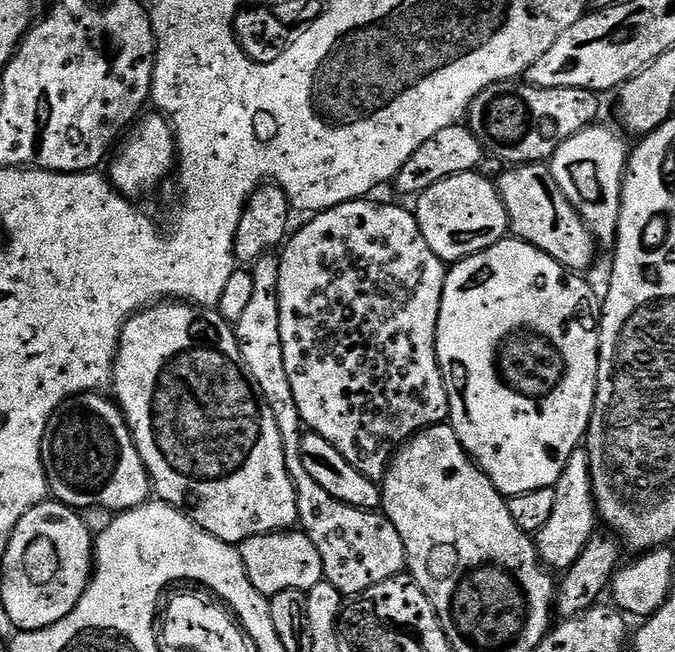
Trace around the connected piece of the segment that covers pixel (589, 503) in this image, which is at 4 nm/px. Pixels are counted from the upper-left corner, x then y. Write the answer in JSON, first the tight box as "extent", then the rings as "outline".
{"extent":[535,446,598,570],"outline":[[[581,446],[570,454],[566,462],[566,470],[558,478],[554,494],[554,511],[546,521],[546,526],[535,533],[536,553],[540,555],[540,563],[549,570],[566,570],[586,550],[586,542],[598,532],[598,513],[596,499],[592,493],[592,479],[590,478],[590,458],[587,447]]]}

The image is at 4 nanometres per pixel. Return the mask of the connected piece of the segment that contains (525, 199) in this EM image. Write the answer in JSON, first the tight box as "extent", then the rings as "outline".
{"extent":[498,163,598,273],"outline":[[[539,163],[512,166],[504,171],[508,172],[501,174],[498,187],[502,202],[506,206],[511,235],[542,250],[571,273],[587,273],[587,268],[596,260],[598,245],[586,222],[582,222],[578,210],[574,210],[566,194],[562,194],[551,167]]]}

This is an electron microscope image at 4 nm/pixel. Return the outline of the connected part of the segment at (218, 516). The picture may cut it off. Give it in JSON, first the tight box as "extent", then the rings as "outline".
{"extent":[111,302,298,545],"outline":[[[161,302],[150,308],[143,308],[128,319],[124,333],[120,336],[120,345],[116,351],[116,363],[112,366],[111,387],[116,388],[114,399],[124,414],[124,421],[136,443],[138,454],[146,466],[155,495],[172,508],[179,508],[187,514],[202,530],[214,534],[227,544],[241,545],[255,536],[265,536],[271,532],[287,532],[298,524],[298,506],[296,505],[296,487],[292,485],[290,474],[286,470],[286,458],[282,438],[278,434],[278,422],[274,422],[274,410],[266,406],[262,394],[256,388],[254,378],[246,370],[242,350],[238,350],[238,338],[235,327],[220,317],[219,311],[201,308],[187,302]]]}

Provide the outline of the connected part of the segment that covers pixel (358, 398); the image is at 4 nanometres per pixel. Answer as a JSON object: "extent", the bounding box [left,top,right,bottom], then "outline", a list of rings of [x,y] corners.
{"extent":[278,198,448,482],"outline":[[[365,198],[339,204],[325,212],[315,213],[309,219],[312,220],[309,224],[302,225],[297,232],[295,229],[279,253],[278,290],[282,354],[286,358],[286,374],[290,378],[290,390],[294,390],[294,402],[298,402],[300,417],[311,431],[326,438],[326,442],[330,442],[330,446],[334,446],[334,450],[338,450],[338,454],[342,454],[342,458],[350,462],[350,466],[366,474],[366,478],[380,482],[388,473],[388,465],[401,446],[407,444],[422,429],[448,420],[448,395],[436,357],[436,327],[444,293],[446,264],[437,258],[434,250],[430,250],[426,238],[422,238],[422,230],[415,215],[409,209],[407,212],[396,204],[375,204],[374,201],[375,199]]]}

